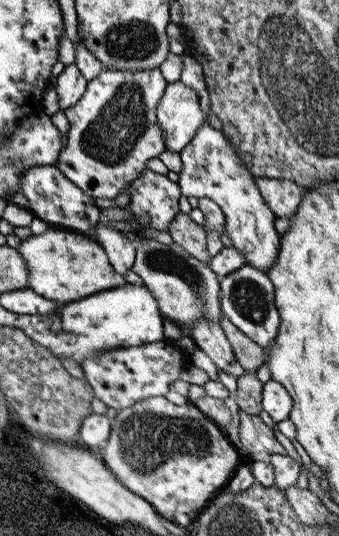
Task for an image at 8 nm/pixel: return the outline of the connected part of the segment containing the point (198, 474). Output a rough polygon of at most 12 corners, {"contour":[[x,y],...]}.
{"contour":[[139,400],[102,459],[164,518],[226,489],[240,450],[192,402]]}

